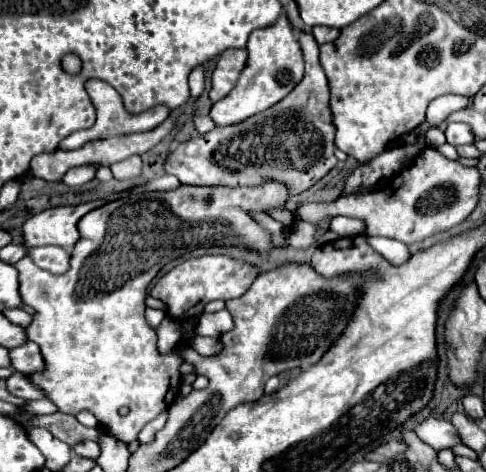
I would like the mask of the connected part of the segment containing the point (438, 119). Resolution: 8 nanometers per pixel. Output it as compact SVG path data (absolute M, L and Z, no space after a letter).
M449 94L449 96L435 98L435 100L429 104L429 108L427 108L427 122L433 124L433 126L437 126L437 124L441 124L451 112L465 108L467 104L469 104L469 98L467 98L467 96L453 96L453 94Z

